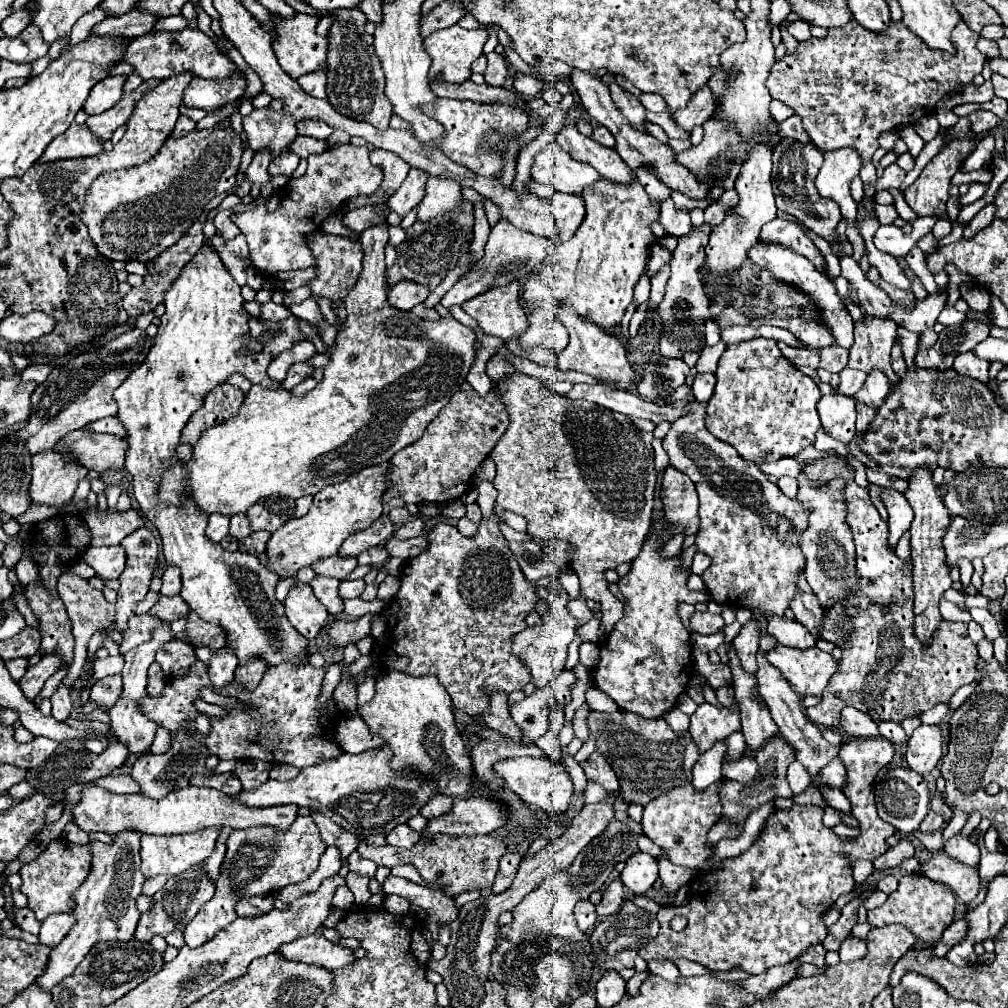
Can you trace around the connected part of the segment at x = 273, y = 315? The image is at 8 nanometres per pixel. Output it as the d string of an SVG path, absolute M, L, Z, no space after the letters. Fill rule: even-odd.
M273 301L261 305L261 317L263 317L263 319L269 319L269 321L283 321L285 317L291 317L291 315L293 315L293 313L291 313L287 307L277 305L277 303L273 303Z

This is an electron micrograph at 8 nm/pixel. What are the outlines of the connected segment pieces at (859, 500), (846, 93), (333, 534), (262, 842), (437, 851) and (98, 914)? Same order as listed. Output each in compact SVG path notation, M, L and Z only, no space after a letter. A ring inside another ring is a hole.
M827 451L825 457L805 463L803 475L811 477L819 487L825 487L833 477L843 477L847 525L853 533L853 541L857 547L857 569L861 573L861 589L857 591L857 597L853 597L853 601L849 601L849 605L833 605L833 609L829 609L829 613L825 613L825 617L823 617L823 627L821 627L819 637L833 641L837 647L843 649L841 671L837 671L829 679L829 685L821 697L821 703L815 707L809 707L807 717L819 727L839 731L839 715L841 715L841 709L847 705L853 705L859 711L867 713L875 723L881 723L881 721L901 723L907 717L923 715L925 711L933 709L937 703L947 703L961 685L967 685L967 683L979 679L979 669L977 669L979 655L977 655L975 643L967 635L967 625L943 621L941 629L935 633L929 649L921 649L921 645L917 645L917 639L913 637L913 631L911 631L913 629L911 565L903 563L895 553L889 551L887 523L881 519L877 507L873 505L869 491L855 483L855 471L853 471L851 463L845 457L837 455L835 451Z
M851 21L849 25L829 29L823 39L799 43L793 55L775 61L767 79L767 89L773 99L785 103L803 119L807 135L821 151L853 147L859 153L863 161L865 197L873 197L873 181L877 175L871 157L879 147L877 137L883 131L913 125L925 111L933 111L935 103L945 93L971 83L985 65L985 57L975 47L977 39L979 33L959 23L953 29L957 53L949 55L933 49L929 51L903 23L891 23L885 35L877 35L865 33L857 21Z
M387 465L379 467L367 467L351 477L347 477L343 483L327 485L313 497L313 505L305 517L287 521L281 529L271 533L271 539L267 543L267 561L269 567L281 577L289 579L295 577L303 567L311 567L331 555L337 553L341 543L357 533L367 529L375 519L379 519L383 505L381 495L389 487L389 481L385 477Z
M297 817L289 831L277 833L277 829L245 829L235 831L227 839L225 863L221 867L221 875L215 881L215 895L205 903L205 907L195 915L195 919L187 925L183 937L189 947L201 947L209 939L213 939L219 931L223 931L229 923L237 919L235 905L243 897L267 895L285 885L305 881L319 867L319 857L323 855L325 845L319 837L319 829L313 817Z
M473 835L473 837L441 837L441 841L419 841L417 849L393 849L391 845L383 847L373 847L367 843L359 843L357 851L375 861L377 865L385 867L395 867L395 865L413 865L417 867L419 875L429 887L437 887L443 893L455 897L465 891L473 889L487 889L493 885L497 869L499 869L499 859L505 855L505 841L499 837L489 837L489 835Z
M121 831L113 835L111 843L91 841L91 869L83 885L73 893L73 907L67 911L75 917L75 925L65 935L65 939L51 949L45 971L35 979L35 987L51 993L65 977L69 977L77 965L85 959L89 949L99 941L129 941L135 933L139 921L139 911L135 907L135 897L141 895L141 885L145 877L139 871L139 841L143 833Z

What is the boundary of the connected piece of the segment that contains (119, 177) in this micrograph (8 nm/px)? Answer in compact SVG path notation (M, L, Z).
M213 127L203 131L191 131L185 137L169 137L155 157L147 163L131 169L119 169L103 173L93 181L85 199L85 223L89 225L89 235L101 251L101 255L113 261L137 259L149 263L157 259L167 247L175 245L187 229L205 211L205 205L223 195L235 185L235 175L241 161L241 139L231 127Z

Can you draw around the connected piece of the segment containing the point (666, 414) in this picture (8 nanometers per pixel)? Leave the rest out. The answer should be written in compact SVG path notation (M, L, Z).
M577 383L565 397L587 399L587 401L599 403L603 407L609 407L611 411L621 411L623 415L629 415L629 417L645 417L645 419L651 419L655 425L665 421L665 419L675 421L679 415L685 413L683 407L657 405L653 401L643 401L639 395L635 395L631 391L609 389L609 387L603 387L603 385Z

